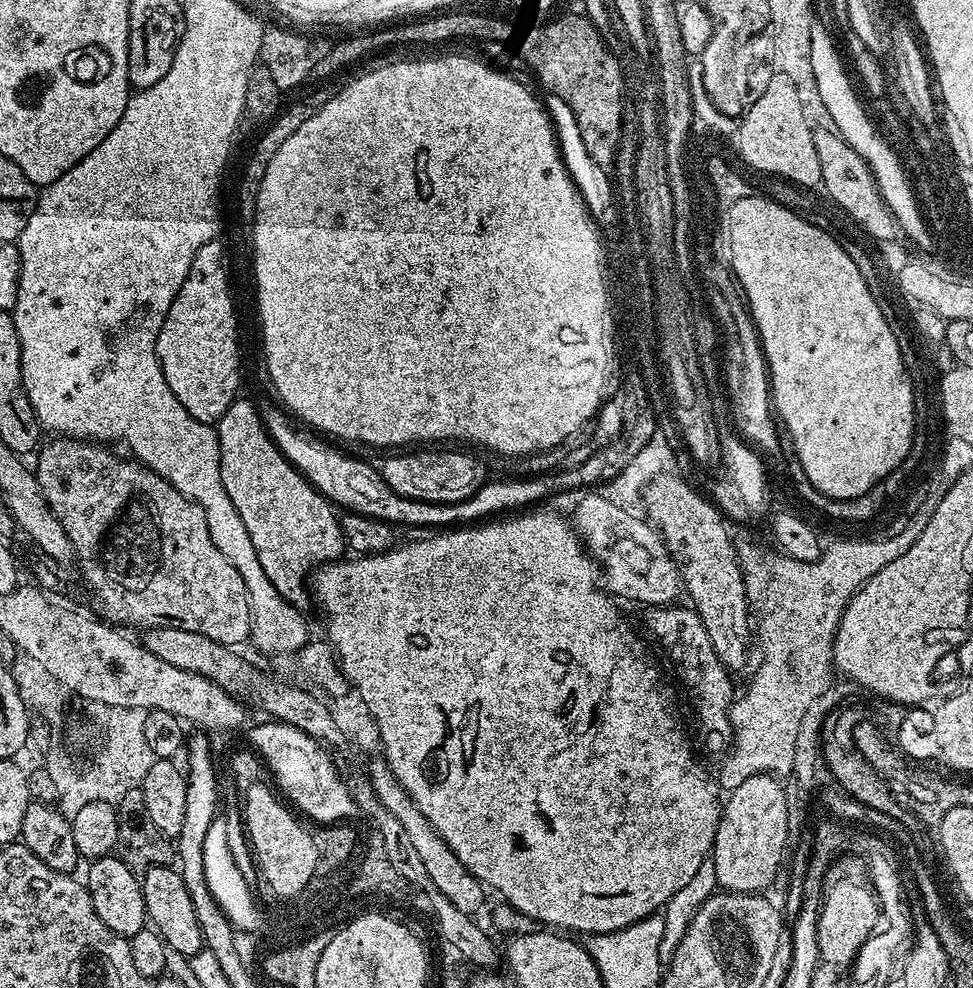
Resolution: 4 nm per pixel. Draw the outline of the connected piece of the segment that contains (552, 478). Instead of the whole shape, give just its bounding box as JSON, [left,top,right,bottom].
[259,403,560,526]

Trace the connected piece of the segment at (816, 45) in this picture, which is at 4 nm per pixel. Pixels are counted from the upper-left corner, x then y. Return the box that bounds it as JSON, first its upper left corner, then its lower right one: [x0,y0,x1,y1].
[810,23,927,246]

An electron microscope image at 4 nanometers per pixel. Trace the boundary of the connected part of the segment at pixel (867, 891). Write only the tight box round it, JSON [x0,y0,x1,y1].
[817,875,882,966]

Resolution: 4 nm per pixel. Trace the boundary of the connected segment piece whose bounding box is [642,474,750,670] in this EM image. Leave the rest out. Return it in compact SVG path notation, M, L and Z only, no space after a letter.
M661 474L644 489L642 504L648 507L647 519L658 529L661 538L668 547L677 566L680 568L683 580L683 591L689 596L691 607L702 618L706 626L706 634L710 634L714 654L723 662L725 668L735 670L748 660L748 616L750 605L748 595L744 592L744 575L740 572L740 564L736 560L736 551L732 545L730 528L720 509L707 495L699 496L684 480L679 480L673 474Z

